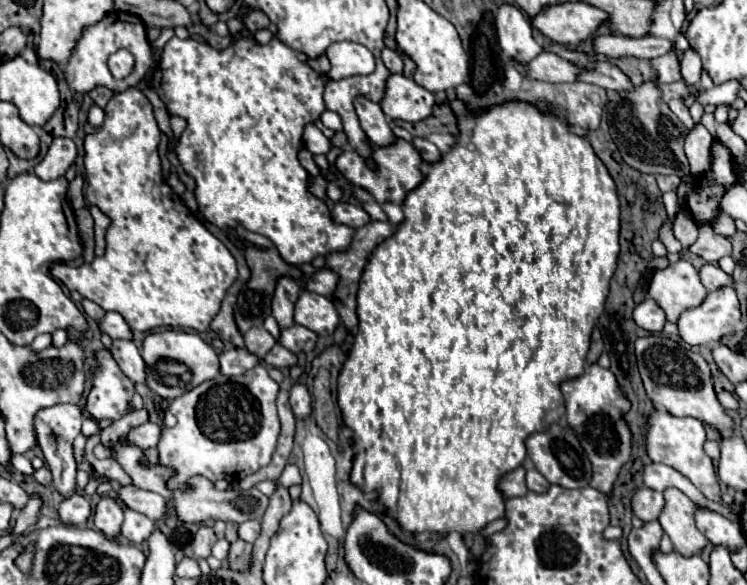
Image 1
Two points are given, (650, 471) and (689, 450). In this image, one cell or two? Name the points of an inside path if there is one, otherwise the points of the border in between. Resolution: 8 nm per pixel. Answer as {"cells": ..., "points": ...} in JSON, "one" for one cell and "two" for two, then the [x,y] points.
{"cells":"two","points":[[651,462],[663,463],[673,467],[676,471],[683,473],[690,479],[709,500],[722,504]]}

